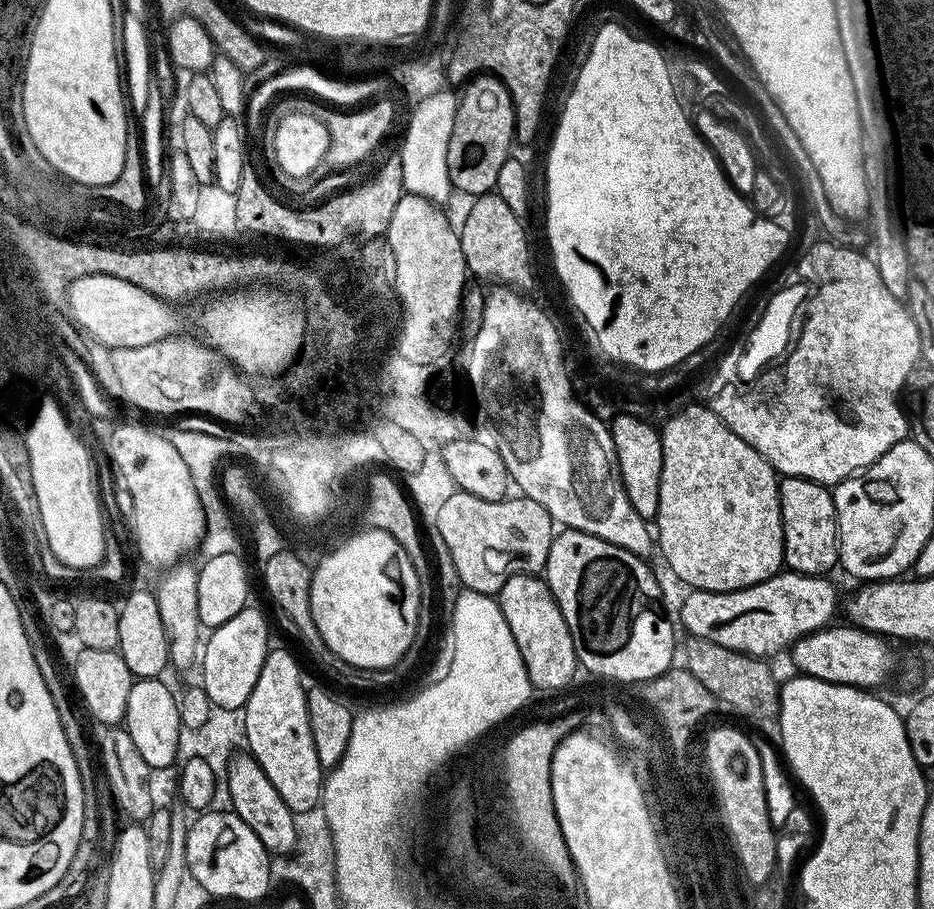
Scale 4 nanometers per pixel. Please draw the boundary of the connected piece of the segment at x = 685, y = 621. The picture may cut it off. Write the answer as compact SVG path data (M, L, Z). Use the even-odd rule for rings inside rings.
M782 570L769 579L738 591L693 589L682 607L679 623L694 636L750 656L771 658L833 621L838 594L830 581L827 577Z

